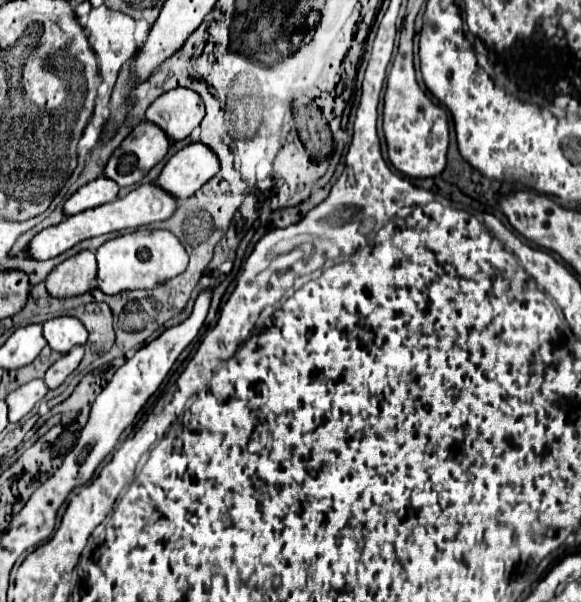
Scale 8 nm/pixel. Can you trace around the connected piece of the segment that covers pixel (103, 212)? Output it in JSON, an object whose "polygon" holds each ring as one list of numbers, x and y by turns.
{"polygon":[[141,184,135,190,131,190,125,198,117,198,109,204,103,204,103,206,97,206,97,208,89,208,85,212,73,214,73,216,65,218,61,224,41,230,39,234,35,234,31,238,25,252,33,260,49,260,49,258,55,258,55,256,63,254,65,250,73,248,81,240,101,236,101,234,109,234,109,232,119,232,119,230,135,230,139,226,151,224,151,222,167,220,167,218,173,216,175,206,177,206,175,198,169,196,165,190,157,188,157,184]]}

